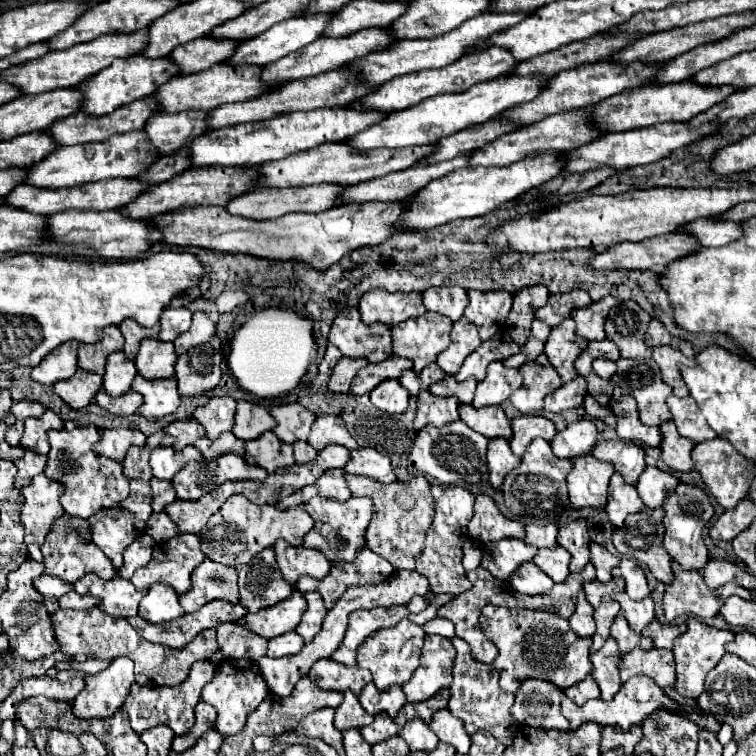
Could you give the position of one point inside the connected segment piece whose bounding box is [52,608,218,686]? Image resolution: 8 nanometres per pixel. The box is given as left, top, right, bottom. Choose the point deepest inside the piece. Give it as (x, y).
(98, 635)

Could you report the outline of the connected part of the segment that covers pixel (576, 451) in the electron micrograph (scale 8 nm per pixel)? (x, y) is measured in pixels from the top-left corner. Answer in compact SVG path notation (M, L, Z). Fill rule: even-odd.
M578 420L568 424L564 430L556 432L550 446L558 458L576 458L590 454L598 438L596 424L592 420Z

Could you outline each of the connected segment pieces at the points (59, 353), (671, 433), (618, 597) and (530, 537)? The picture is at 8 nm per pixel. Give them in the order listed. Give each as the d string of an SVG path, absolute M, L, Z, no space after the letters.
M68 340L54 348L50 354L42 358L38 366L32 368L32 380L40 384L56 384L58 380L66 380L76 372L76 340Z
M666 422L660 426L660 432L664 436L662 440L662 460L676 472L690 472L694 470L694 462L692 462L692 450L694 450L694 442L688 438L682 438L676 430L674 422Z
M620 592L620 594L612 594L612 598L622 606L632 630L640 632L644 626L648 626L654 620L654 602L650 596L642 600L632 600L626 592Z
M526 524L526 544L532 544L536 548L556 548L558 536L558 526L556 524Z

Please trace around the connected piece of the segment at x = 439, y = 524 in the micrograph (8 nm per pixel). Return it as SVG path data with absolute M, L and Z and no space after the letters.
M432 486L432 496L434 496L434 520L432 526L426 532L426 546L424 552L416 558L416 572L426 576L430 582L430 592L434 594L462 594L472 588L472 582L466 578L466 572L462 566L462 547L466 540L466 524L470 522L474 514L474 494L468 492L462 486Z

